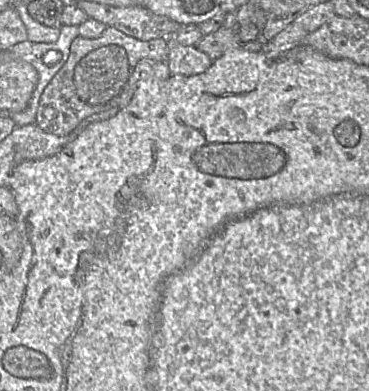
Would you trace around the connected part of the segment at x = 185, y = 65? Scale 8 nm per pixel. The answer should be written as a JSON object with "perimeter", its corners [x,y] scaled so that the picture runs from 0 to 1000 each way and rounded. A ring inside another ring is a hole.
{"perimeter":[[[474,95],[455,100],[455,166],[466,192],[520,194],[556,184],[577,153],[528,118],[485,113]]]}

